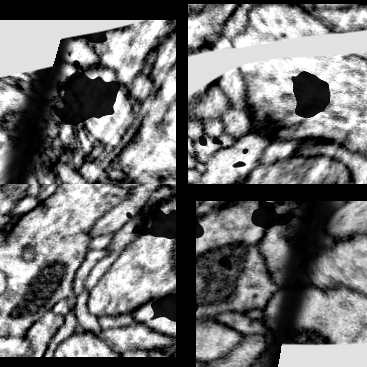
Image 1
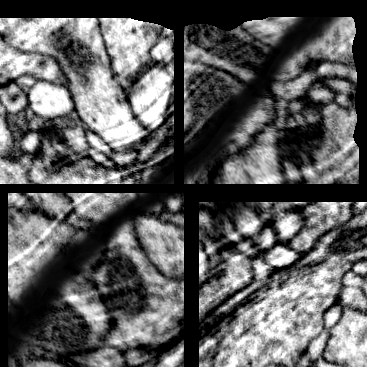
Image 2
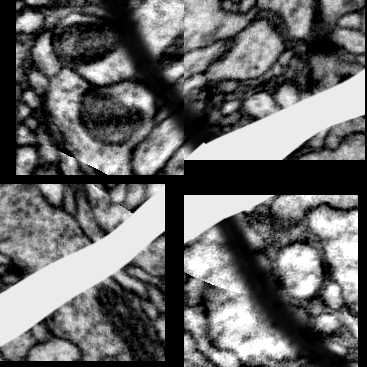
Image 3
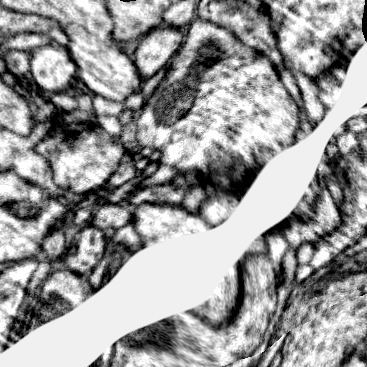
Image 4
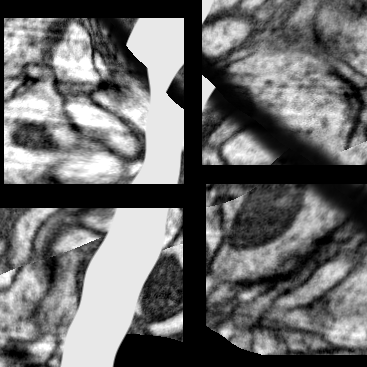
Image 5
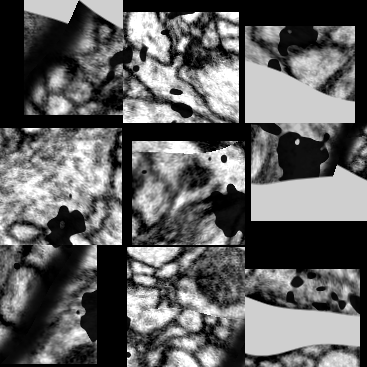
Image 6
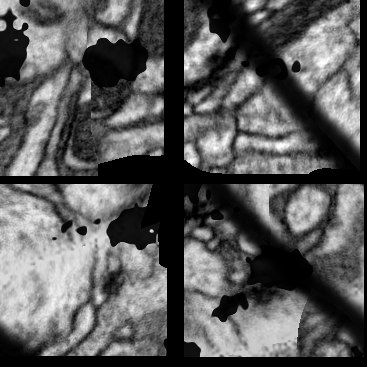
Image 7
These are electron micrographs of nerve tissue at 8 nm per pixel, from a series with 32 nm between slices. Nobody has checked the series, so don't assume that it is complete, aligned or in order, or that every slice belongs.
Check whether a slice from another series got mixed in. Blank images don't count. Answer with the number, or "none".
none

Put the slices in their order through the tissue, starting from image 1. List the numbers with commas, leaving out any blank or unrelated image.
1, 5, 3, 7, 4, 6, 2

